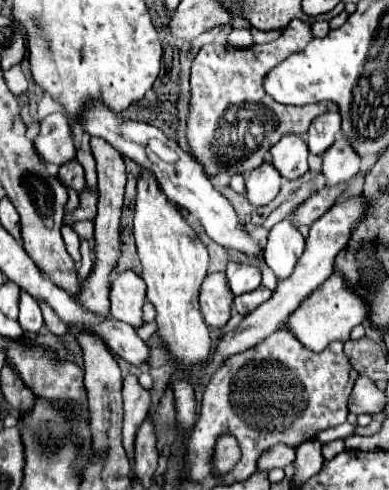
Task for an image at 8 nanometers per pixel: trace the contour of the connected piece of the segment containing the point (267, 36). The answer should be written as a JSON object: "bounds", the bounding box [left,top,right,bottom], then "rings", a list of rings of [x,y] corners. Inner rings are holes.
{"bounds":[251,27,281,43],"rings":[[[251,27],[251,33],[253,33],[255,43],[271,43],[281,35],[281,31],[259,31],[255,27]]]}

